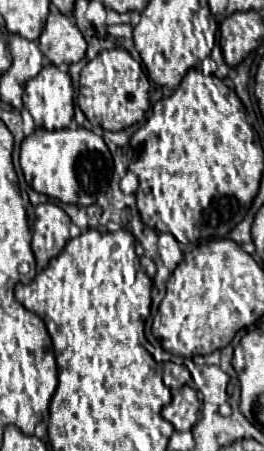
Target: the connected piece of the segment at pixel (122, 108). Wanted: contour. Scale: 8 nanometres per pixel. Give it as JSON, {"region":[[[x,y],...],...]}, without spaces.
{"region":[[[112,48],[108,52],[100,52],[82,68],[78,106],[92,126],[102,126],[104,130],[116,132],[144,118],[146,110],[150,108],[148,88],[150,82],[142,66],[128,52],[124,52],[124,48]]]}

